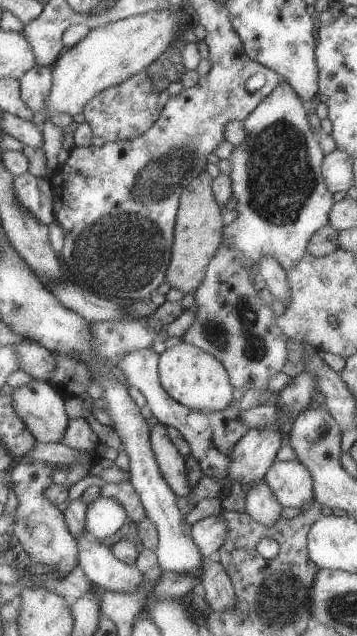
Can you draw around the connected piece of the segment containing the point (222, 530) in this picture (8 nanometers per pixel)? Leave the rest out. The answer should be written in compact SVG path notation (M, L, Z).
M211 516L192 526L194 543L202 551L202 557L210 558L225 544L226 522L223 517Z

